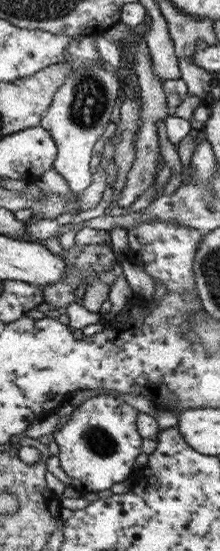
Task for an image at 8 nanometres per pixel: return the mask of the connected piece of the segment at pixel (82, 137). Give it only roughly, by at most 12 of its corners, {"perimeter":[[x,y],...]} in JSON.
{"perimeter":[[95,34],[72,37],[72,71],[40,123],[77,196],[119,94]]}

